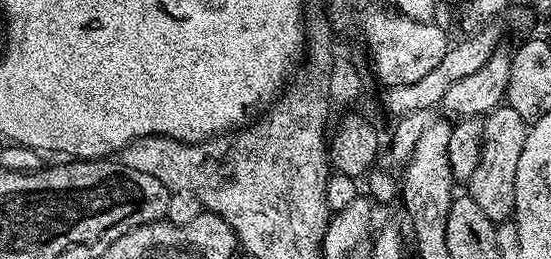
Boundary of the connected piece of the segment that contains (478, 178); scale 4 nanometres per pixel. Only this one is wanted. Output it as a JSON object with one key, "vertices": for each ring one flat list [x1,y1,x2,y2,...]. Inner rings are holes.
{"vertices":[[508,105,497,106,485,115,482,123,482,151,480,164,472,172,468,183,468,197,476,200,484,216,495,224,513,219,516,204,516,167,520,161,520,152,524,148,527,122,516,113,516,108]]}

